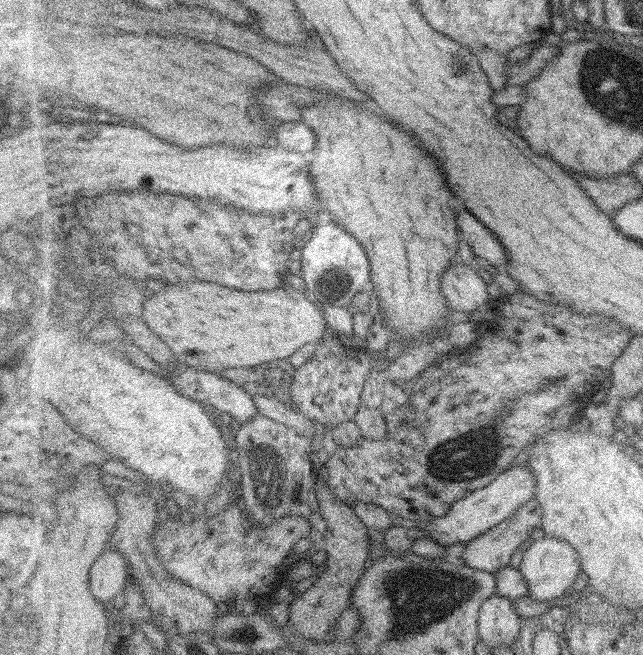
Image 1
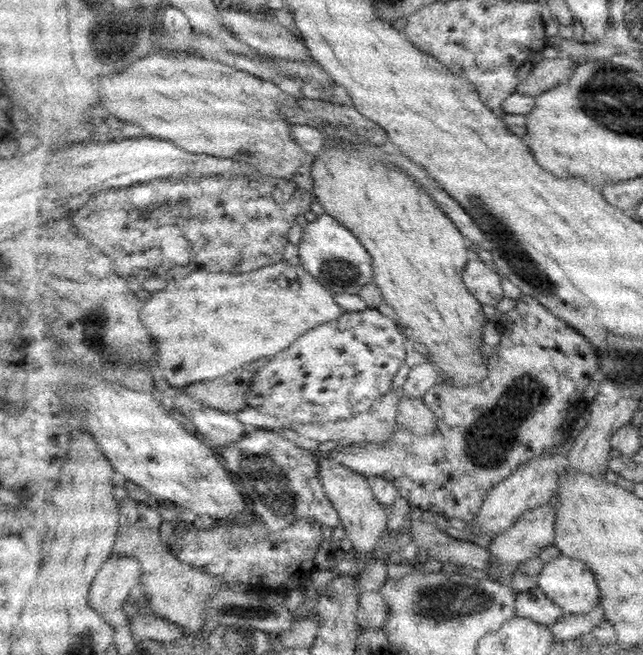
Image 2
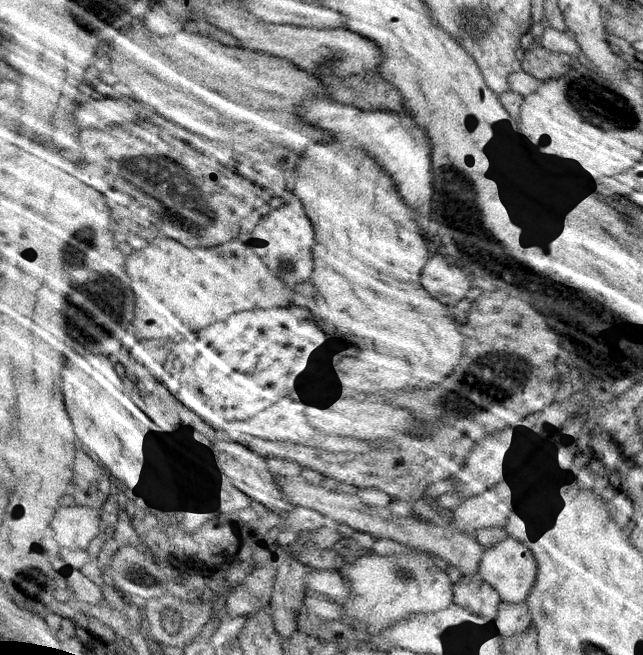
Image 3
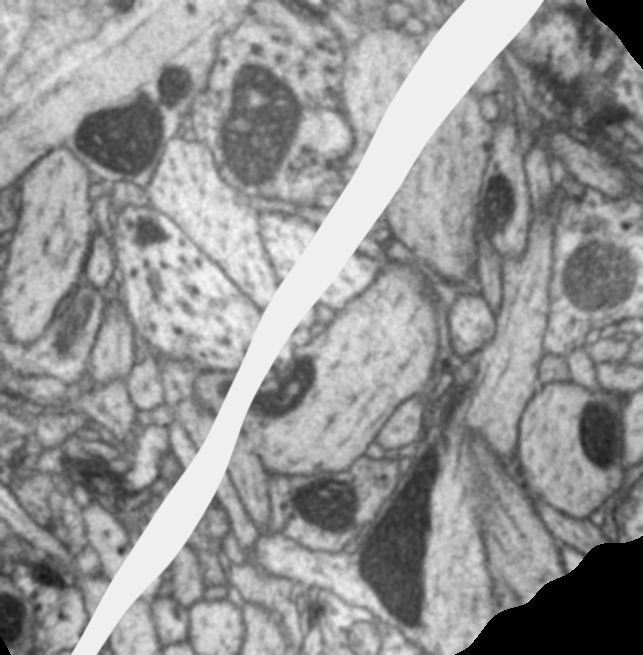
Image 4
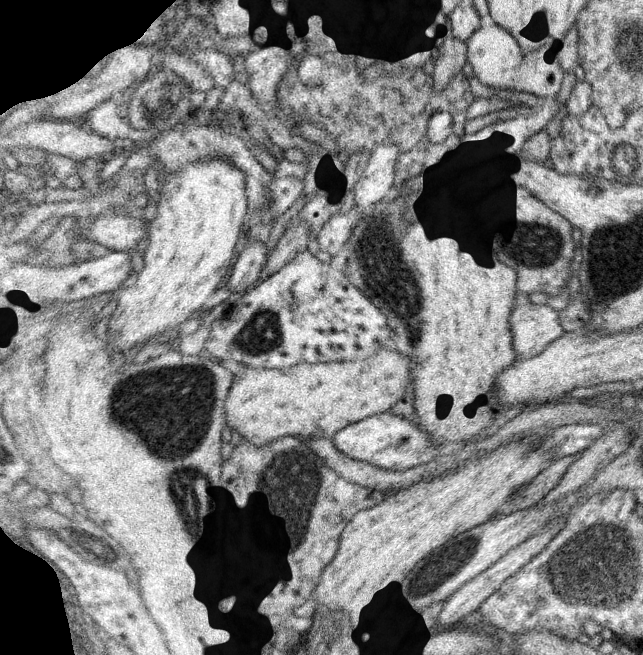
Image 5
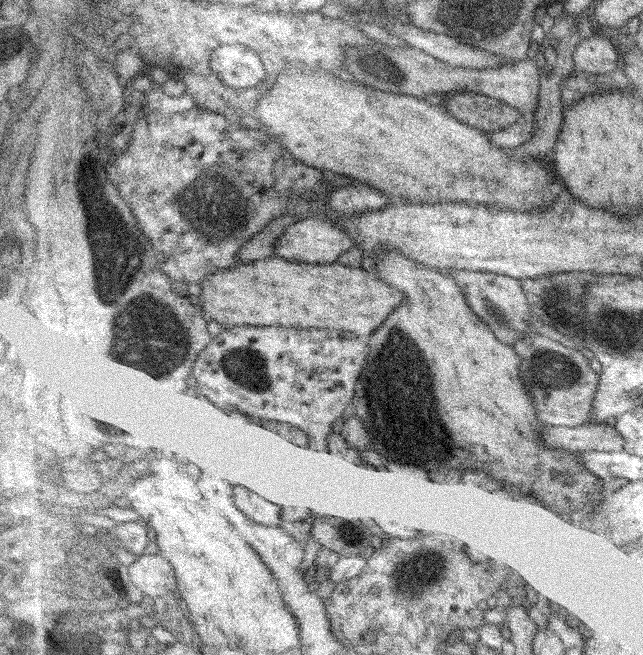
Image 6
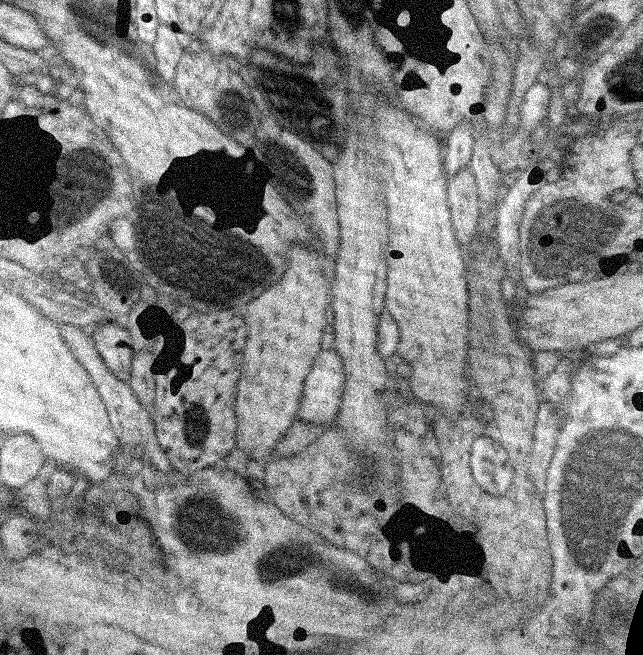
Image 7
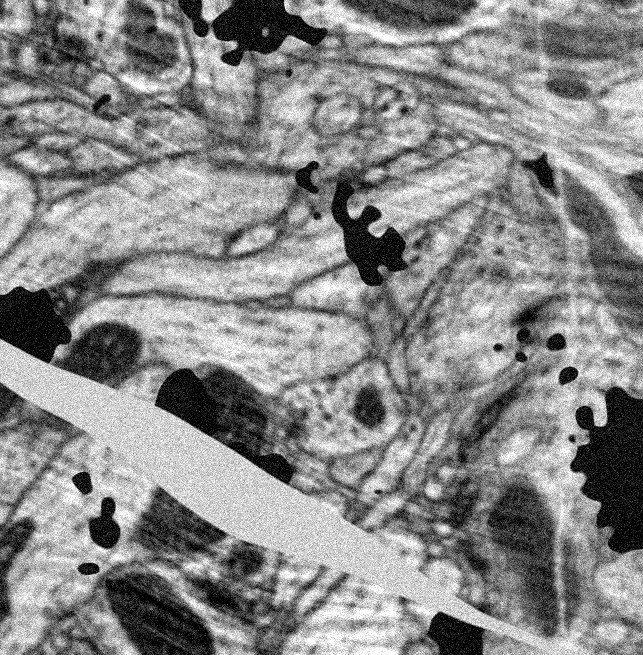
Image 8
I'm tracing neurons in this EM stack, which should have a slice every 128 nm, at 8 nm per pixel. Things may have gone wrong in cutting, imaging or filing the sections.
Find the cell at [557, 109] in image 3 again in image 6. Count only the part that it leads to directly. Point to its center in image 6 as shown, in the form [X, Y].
[611, 150]

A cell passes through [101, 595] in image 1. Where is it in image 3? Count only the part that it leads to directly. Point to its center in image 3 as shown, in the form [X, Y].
[74, 527]

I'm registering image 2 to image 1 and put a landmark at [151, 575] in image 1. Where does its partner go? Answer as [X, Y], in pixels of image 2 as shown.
[163, 574]

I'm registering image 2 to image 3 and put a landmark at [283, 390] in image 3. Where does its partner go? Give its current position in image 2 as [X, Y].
[376, 394]

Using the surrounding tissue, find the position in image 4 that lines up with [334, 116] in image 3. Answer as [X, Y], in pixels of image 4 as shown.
[457, 232]

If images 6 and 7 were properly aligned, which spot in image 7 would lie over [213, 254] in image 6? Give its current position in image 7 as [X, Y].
[301, 467]

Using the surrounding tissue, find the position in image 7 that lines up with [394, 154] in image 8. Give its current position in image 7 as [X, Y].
[437, 462]

